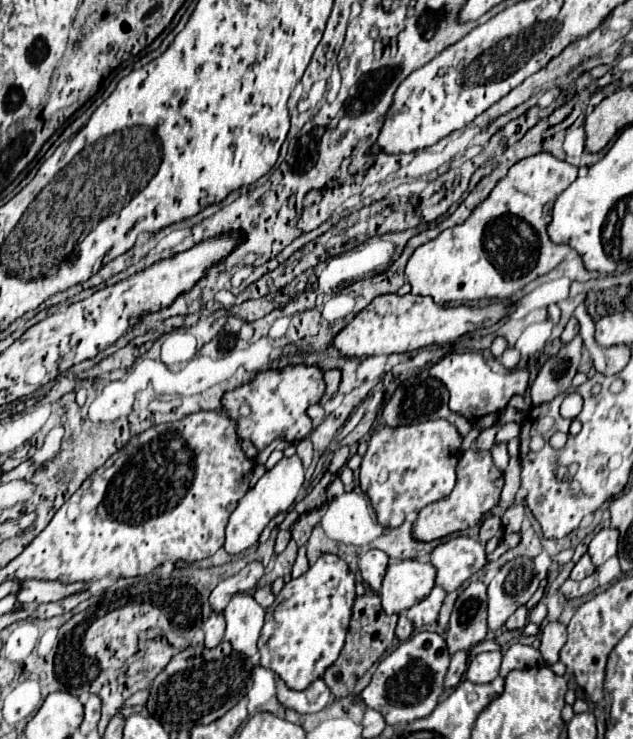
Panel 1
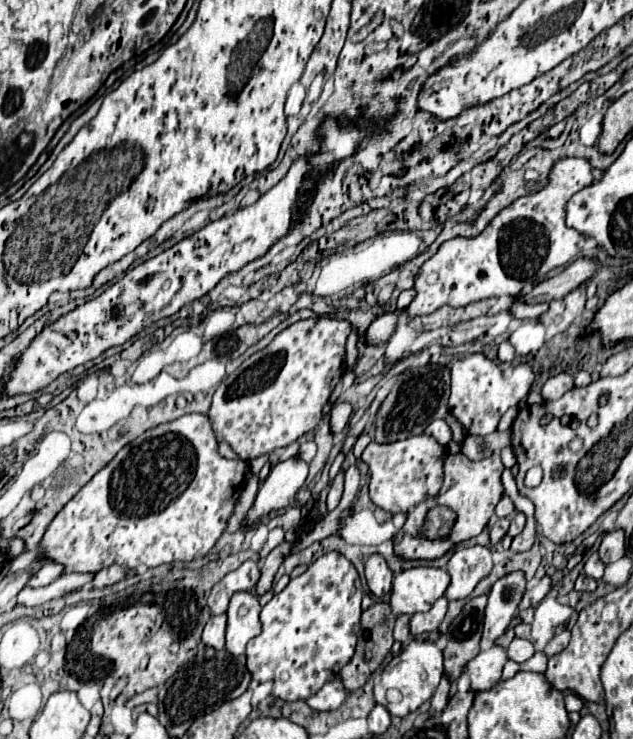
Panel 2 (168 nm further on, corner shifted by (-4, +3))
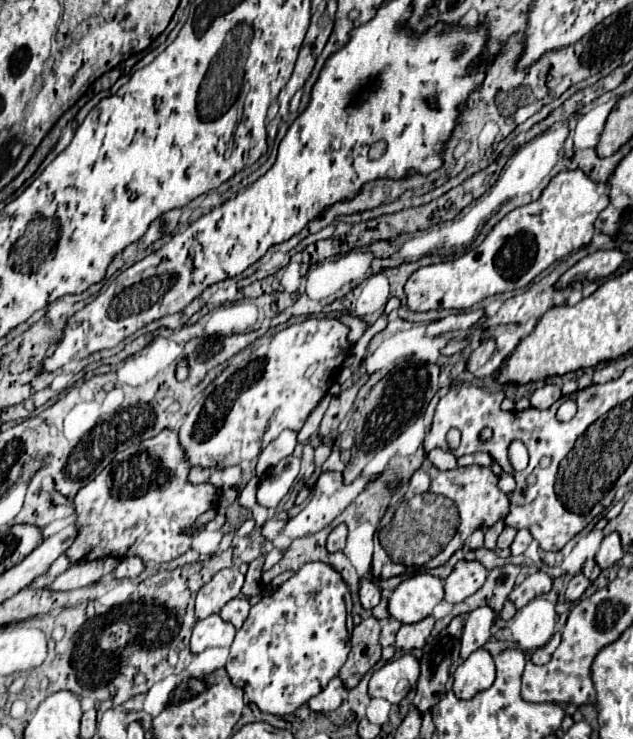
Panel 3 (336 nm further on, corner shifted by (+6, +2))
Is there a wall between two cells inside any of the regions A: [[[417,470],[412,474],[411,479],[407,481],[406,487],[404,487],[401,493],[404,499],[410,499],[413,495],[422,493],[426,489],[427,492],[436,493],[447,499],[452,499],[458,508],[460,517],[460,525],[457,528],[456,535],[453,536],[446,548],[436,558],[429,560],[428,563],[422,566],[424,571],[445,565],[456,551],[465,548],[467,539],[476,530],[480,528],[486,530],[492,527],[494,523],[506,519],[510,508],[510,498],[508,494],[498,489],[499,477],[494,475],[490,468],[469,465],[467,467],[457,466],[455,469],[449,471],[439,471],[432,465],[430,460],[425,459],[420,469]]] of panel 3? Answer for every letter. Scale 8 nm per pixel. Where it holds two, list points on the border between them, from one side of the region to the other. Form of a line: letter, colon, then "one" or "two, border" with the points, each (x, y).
A: one

